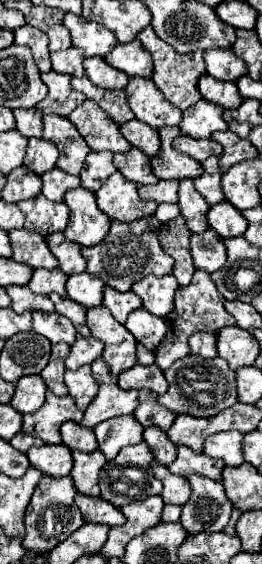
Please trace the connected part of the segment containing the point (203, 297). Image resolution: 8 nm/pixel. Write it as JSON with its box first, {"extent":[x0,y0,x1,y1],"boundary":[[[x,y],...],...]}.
{"extent":[154,271,234,371],"boundary":[[[196,271],[190,285],[178,287],[176,297],[174,297],[174,311],[166,317],[168,323],[168,333],[162,341],[162,345],[154,351],[156,353],[156,365],[166,371],[174,361],[182,359],[188,355],[188,337],[196,331],[206,331],[206,333],[218,333],[222,327],[234,325],[234,317],[224,309],[224,297],[218,293],[216,285],[212,283],[210,275],[206,271]]]}

